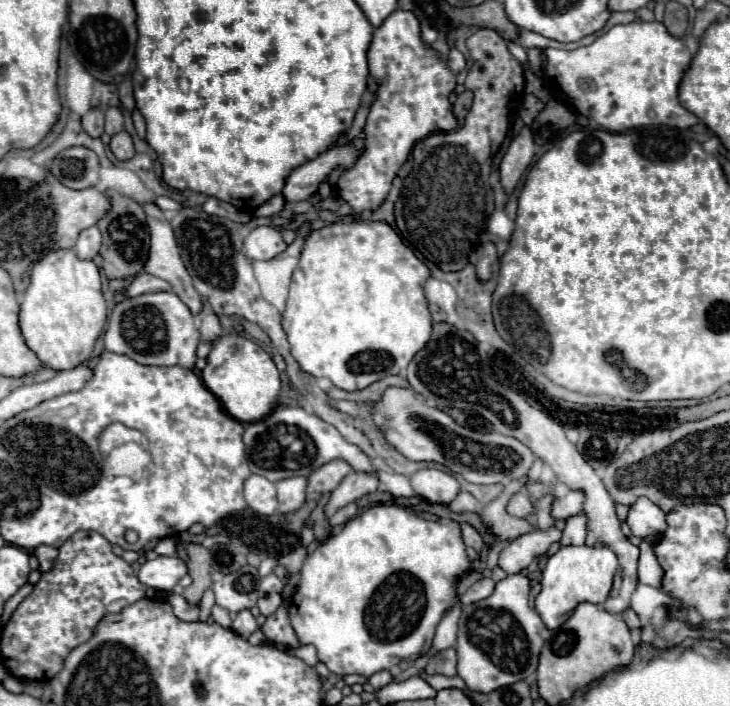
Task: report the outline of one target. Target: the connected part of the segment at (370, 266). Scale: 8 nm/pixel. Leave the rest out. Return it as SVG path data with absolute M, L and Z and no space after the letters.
M333 223L315 229L305 239L301 261L293 271L283 329L301 369L317 379L327 377L345 391L365 389L387 375L401 373L431 335L423 283L429 269L397 237L387 223Z

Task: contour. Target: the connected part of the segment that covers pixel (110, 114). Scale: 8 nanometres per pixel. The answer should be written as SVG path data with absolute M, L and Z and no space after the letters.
M109 107L105 111L105 133L107 135L115 135L123 129L123 115L119 107Z

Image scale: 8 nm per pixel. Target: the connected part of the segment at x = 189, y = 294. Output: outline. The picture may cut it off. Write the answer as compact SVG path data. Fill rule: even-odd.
M147 201L147 203L141 203L143 205L143 211L147 215L147 225L149 225L149 233L151 233L151 249L149 249L149 259L145 263L145 271L151 273L151 275L157 275L161 279L167 279L173 287L173 291L181 297L181 301L193 311L197 313L201 309L201 303L199 303L199 295L195 293L193 285L191 285L191 277L179 257L179 247L177 247L177 241L175 241L175 235L173 235L173 229L171 229L171 223L165 219L165 213L153 203L153 201Z

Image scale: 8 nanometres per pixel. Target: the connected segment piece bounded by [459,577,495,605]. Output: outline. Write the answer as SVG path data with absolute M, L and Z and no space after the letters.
M483 577L483 579L479 579L479 581L475 581L469 589L467 589L467 593L459 599L463 605L469 605L469 603L475 603L475 601L481 601L481 599L485 599L485 597L489 597L491 593L493 593L493 589L495 589L495 583L493 583L493 579L489 579L489 577Z

